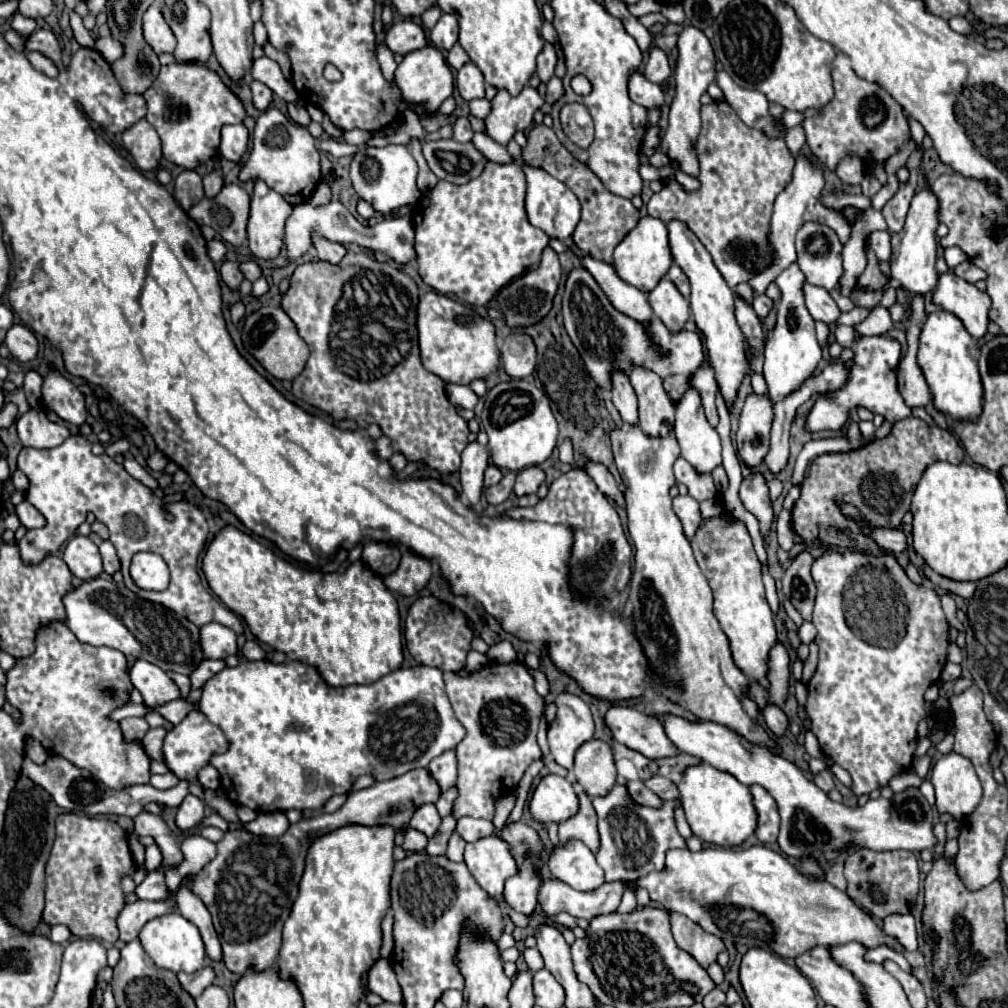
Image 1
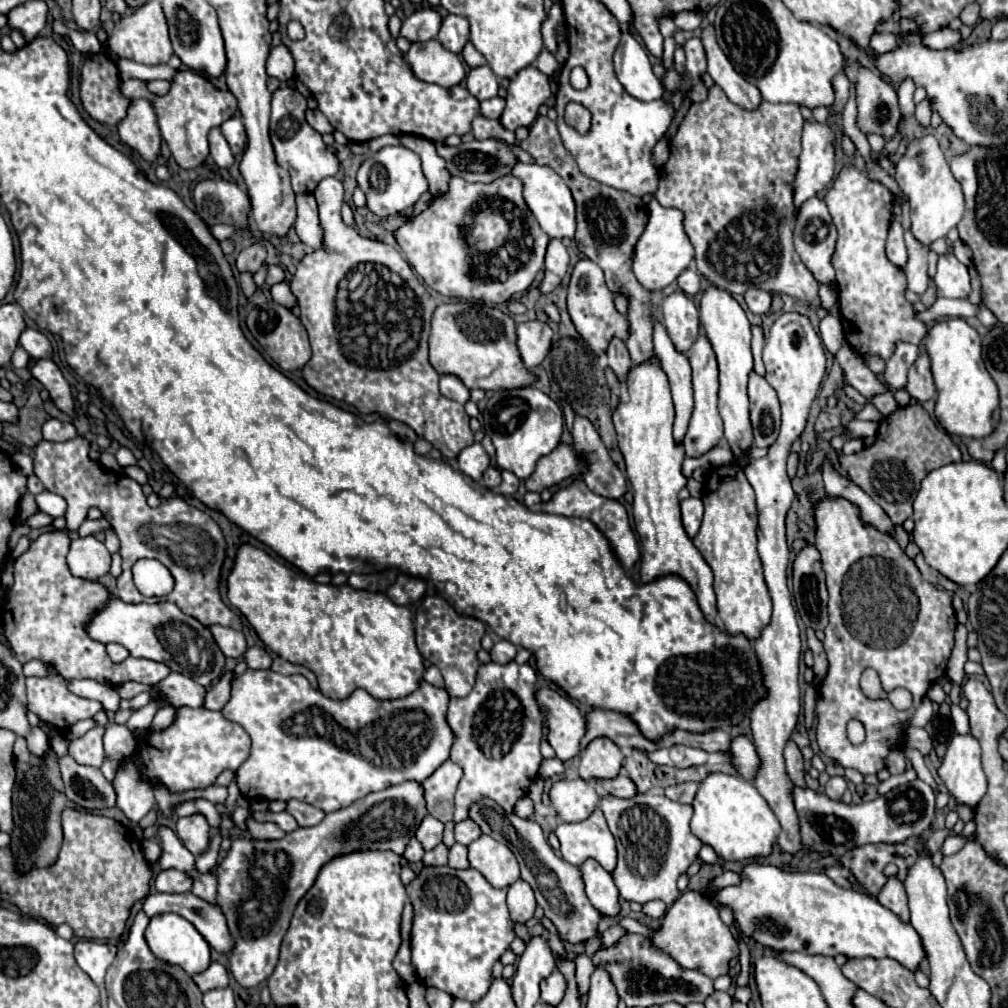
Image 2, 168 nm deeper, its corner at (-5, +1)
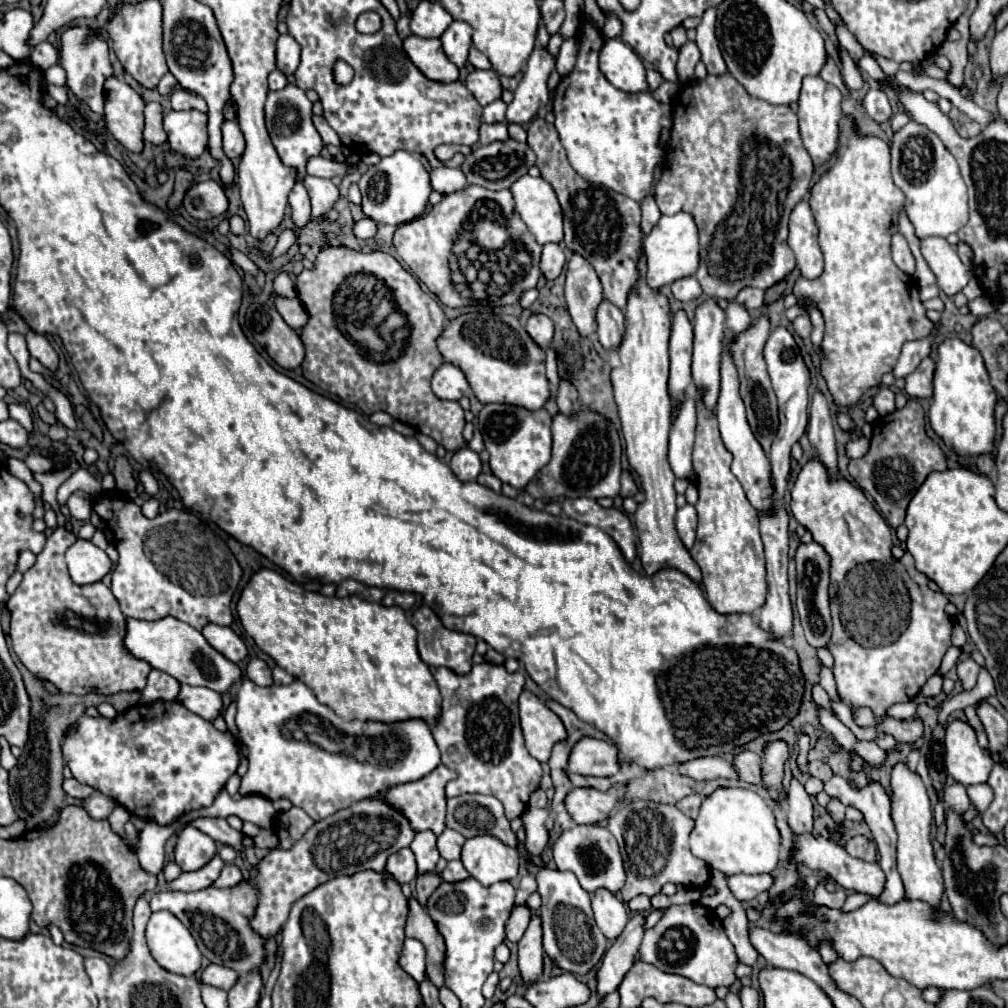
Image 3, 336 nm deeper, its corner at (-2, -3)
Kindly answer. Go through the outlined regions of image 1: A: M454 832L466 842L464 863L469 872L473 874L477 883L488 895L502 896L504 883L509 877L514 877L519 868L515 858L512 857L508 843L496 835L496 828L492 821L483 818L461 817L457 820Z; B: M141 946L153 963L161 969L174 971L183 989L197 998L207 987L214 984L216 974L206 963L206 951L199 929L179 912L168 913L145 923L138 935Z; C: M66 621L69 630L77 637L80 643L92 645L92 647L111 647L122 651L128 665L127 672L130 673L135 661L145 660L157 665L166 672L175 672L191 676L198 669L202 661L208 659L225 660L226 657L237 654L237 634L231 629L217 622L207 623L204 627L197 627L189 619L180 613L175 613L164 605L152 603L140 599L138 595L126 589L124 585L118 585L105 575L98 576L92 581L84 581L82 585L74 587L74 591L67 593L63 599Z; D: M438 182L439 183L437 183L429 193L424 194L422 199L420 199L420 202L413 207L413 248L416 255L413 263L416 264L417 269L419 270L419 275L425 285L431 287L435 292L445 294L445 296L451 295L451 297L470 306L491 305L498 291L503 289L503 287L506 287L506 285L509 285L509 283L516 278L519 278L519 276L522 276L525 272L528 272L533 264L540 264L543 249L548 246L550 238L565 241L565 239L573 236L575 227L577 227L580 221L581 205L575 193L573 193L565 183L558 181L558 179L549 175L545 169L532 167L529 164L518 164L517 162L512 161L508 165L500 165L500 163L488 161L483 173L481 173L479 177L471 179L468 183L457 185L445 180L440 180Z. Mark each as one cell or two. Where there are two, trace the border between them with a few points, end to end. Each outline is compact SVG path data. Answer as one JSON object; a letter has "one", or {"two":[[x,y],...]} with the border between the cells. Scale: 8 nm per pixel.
{"A":{"two":[[495,834],[489,834],[477,840],[466,842]]},"B":{"two":[[206,965],[193,972],[180,971],[175,973]]},"C":{"two":[[200,628],[199,641],[206,657]]},"D":{"two":[[519,164],[525,179],[524,209],[527,219],[536,228],[540,228],[550,237]]}}

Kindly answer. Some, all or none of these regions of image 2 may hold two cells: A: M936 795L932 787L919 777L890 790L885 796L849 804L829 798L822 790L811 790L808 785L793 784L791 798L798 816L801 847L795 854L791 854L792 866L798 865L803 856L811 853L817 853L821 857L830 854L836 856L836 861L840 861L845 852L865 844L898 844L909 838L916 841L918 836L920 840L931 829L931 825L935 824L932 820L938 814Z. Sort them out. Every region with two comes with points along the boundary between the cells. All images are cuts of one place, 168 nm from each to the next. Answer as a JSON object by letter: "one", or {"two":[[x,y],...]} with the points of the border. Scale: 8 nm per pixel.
{"A":"one"}

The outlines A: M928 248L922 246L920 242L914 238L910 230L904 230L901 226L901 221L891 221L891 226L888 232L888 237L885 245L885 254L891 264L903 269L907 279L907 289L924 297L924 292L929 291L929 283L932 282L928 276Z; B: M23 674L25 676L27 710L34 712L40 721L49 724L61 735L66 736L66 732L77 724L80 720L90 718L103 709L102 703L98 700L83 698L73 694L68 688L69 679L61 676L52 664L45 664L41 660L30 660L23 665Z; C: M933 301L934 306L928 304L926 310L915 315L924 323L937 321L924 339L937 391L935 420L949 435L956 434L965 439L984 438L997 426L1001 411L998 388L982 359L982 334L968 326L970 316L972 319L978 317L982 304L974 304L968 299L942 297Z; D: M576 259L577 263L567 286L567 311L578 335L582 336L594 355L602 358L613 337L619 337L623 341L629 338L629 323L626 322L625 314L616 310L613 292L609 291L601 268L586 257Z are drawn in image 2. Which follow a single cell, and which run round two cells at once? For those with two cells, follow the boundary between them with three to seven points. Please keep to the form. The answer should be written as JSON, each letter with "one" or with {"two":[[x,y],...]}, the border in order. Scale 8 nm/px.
{"A":{"two":[[904,230],[902,235],[907,252],[907,260],[903,269]]},"B":{"two":[[45,664],[46,672],[44,675],[25,677]]},"C":{"two":[[969,320],[959,316],[947,316],[937,321]]},"D":"one"}

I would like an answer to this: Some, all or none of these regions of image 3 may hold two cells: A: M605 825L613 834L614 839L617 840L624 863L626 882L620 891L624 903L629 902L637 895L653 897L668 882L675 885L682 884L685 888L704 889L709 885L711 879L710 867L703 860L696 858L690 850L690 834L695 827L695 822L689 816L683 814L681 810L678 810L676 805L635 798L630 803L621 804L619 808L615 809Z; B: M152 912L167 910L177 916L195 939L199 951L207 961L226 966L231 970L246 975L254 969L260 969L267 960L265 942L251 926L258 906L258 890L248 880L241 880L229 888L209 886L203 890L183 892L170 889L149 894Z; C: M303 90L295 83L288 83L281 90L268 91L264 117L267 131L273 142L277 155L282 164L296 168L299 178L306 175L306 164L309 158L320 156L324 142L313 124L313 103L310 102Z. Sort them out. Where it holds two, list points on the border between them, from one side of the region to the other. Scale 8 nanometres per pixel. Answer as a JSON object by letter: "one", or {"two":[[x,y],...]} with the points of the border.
{"A":"one","B":"one","C":"one"}

